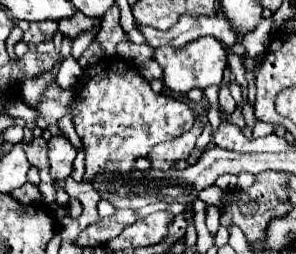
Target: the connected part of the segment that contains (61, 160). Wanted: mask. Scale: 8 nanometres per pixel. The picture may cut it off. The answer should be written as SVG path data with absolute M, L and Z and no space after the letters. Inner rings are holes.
M53 137L49 143L49 173L53 181L65 181L73 171L75 161L75 147L69 143L67 137Z

